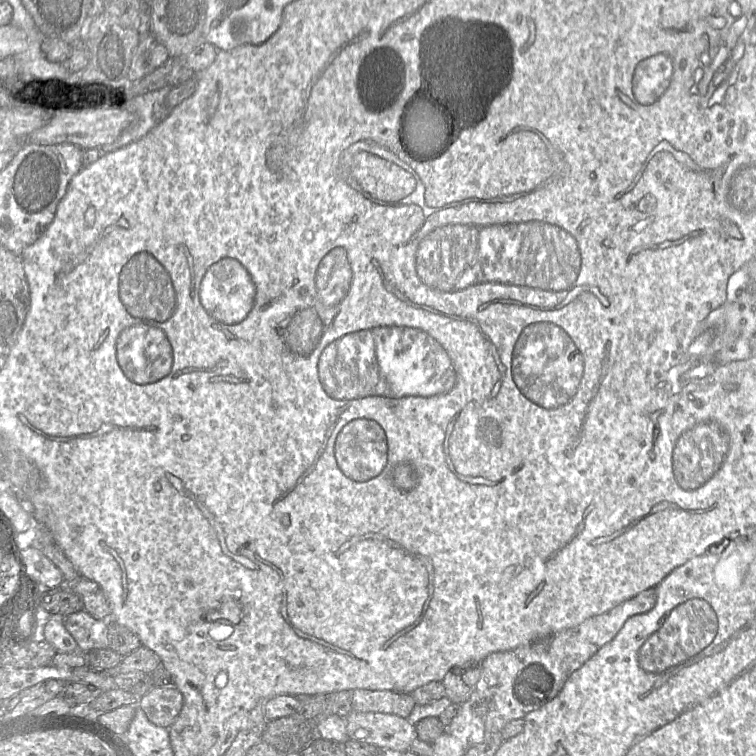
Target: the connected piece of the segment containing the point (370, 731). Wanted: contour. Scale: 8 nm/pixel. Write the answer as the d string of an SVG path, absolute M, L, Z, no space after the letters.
M351 712L345 719L348 739L374 745L389 755L410 751L411 743L417 738L415 725L395 714Z

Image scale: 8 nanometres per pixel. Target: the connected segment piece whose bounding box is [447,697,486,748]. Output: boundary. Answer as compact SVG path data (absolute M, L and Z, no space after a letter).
M472 697L459 705L458 714L447 727L447 732L459 739L467 748L484 741L485 723L483 718L475 712Z

